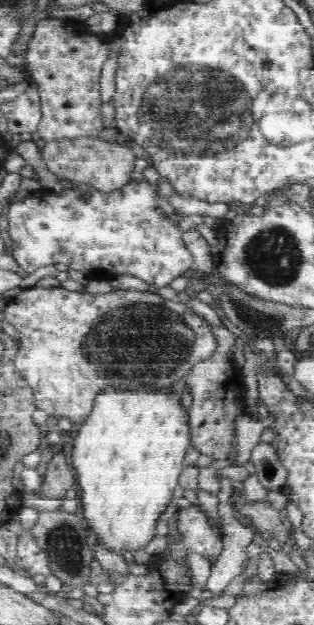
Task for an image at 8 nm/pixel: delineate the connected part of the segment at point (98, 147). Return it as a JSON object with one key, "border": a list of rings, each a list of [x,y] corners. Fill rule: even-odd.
{"border":[[[91,136],[47,141],[42,149],[42,158],[48,170],[57,178],[67,180],[74,186],[85,185],[105,194],[120,191],[132,182],[131,174],[136,170],[135,160],[138,155],[136,148],[105,142]]]}

